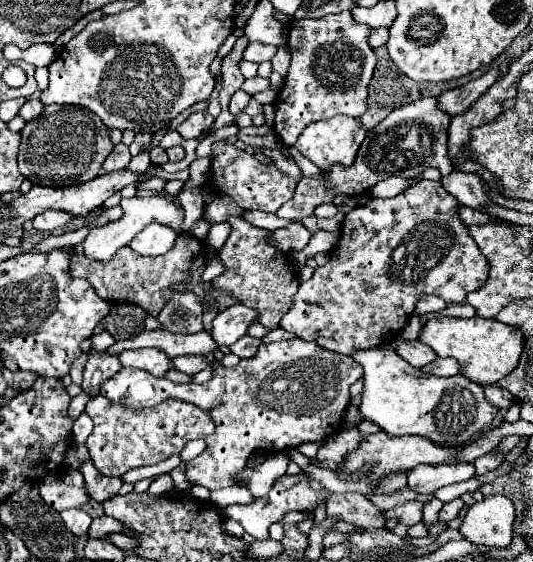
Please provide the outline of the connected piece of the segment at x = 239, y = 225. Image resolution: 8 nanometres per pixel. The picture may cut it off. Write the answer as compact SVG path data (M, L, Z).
M230 215L226 221L232 225L232 233L218 253L218 257L226 265L226 271L220 277L216 277L212 283L214 287L224 289L230 295L238 297L244 305L258 309L258 321L266 327L276 329L280 325L282 315L290 309L292 297L300 287L290 267L288 255L284 257L278 249L266 243L266 237L270 235L270 231L258 229L248 221L244 221L242 217L234 217L234 215Z

